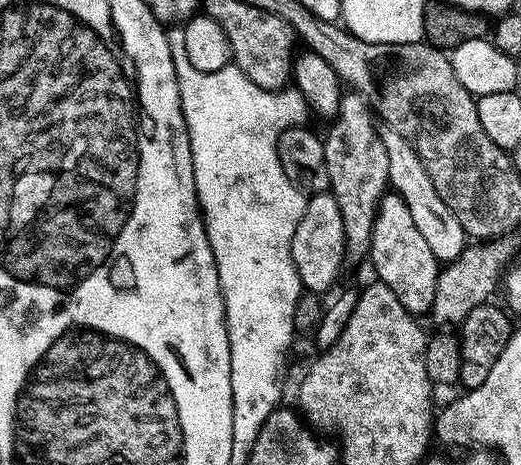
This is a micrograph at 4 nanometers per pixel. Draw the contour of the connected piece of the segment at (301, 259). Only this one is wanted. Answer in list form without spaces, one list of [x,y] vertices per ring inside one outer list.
[[[332,191],[315,192],[306,199],[303,218],[295,226],[295,238],[291,238],[291,258],[306,292],[325,294],[337,280],[345,264],[345,223],[339,214],[339,202],[335,202]]]

